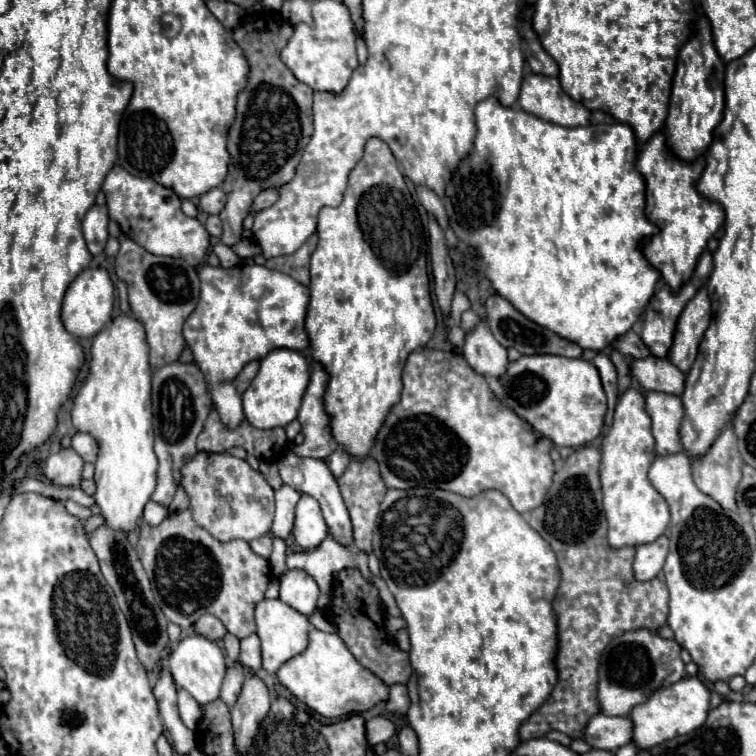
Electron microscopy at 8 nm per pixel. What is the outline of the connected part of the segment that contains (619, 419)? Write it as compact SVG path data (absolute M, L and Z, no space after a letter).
M628 389L614 409L614 421L608 433L602 439L602 459L600 459L600 483L602 483L602 505L606 511L608 521L608 545L612 549L622 547L636 547L644 543L656 541L668 527L670 513L668 505L664 505L664 499L656 489L652 489L652 483L648 481L648 465L652 463L654 453L654 441L652 441L652 423L648 421L648 413L644 413L644 397L640 397L640 389Z

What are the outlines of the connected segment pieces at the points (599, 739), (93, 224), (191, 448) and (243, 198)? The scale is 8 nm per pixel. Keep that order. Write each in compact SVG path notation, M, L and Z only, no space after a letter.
M598 713L588 721L582 739L586 739L592 749L616 751L632 741L632 721L628 721L628 717L608 717Z
M94 205L82 223L84 239L92 255L100 255L108 241L108 209L104 205Z
M172 363L154 371L152 375L152 411L154 411L154 451L158 457L158 473L156 473L156 491L152 493L152 501L168 507L178 489L180 465L188 461L188 457L196 455L196 437L202 431L202 425L212 411L212 401L208 397L204 377L192 363Z
M274 11L252 13L232 31L234 41L244 49L250 63L250 75L246 87L238 93L236 119L228 131L230 165L228 177L222 183L228 201L220 211L224 225L222 241L226 245L240 241L242 221L248 215L254 197L260 191L280 187L294 177L296 165L312 137L312 89L296 81L292 71L278 57L288 37L292 37L292 31L292 25Z

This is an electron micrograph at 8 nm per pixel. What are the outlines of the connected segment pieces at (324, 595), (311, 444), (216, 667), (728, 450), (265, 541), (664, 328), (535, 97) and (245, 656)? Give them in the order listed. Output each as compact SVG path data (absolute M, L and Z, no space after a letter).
M328 535L318 549L287 555L286 567L288 567L288 569L302 569L302 571L306 571L310 577L314 577L314 581L316 581L318 587L320 587L320 597L318 597L318 609L320 609L320 611L326 611L326 607L330 605L332 585L334 585L338 573L340 573L342 569L348 569L348 567L362 567L362 575L366 577L366 581L370 581L372 585L378 587L380 599L382 599L382 603L384 603L384 607L386 607L386 613L392 615L392 617L400 617L400 609L398 609L398 605L396 605L392 593L388 593L388 587L384 585L384 581L382 581L380 577L374 577L374 575L370 573L370 569L368 569L368 555L366 555L366 553L360 553L360 551L356 551L356 549L344 549L344 545L336 545L336 541L332 541L332 535Z
M314 363L310 385L302 397L302 405L298 411L298 421L302 425L304 443L292 447L292 451L300 457L324 459L340 447L340 445L336 445L336 441L330 435L328 415L324 413L322 395L324 395L326 383L328 383L328 375L324 373L324 369L320 365Z
M200 635L184 637L178 645L174 645L168 657L168 667L170 667L174 683L186 689L202 707L220 697L220 687L222 687L222 679L226 673L226 665L224 665L224 653L214 641L208 641L206 637L200 637Z
M726 425L722 435L708 449L708 453L704 457L692 461L692 477L694 477L696 487L702 493L706 493L708 497L712 497L722 509L736 511L736 487L740 483L740 477L742 477L742 465L744 465L744 461L738 453L736 435L732 431L732 425Z
M264 535L264 537L260 537L260 539L250 541L250 549L252 549L256 555L260 555L260 557L268 557L270 551L272 551L272 537L270 537L270 535Z
M706 251L702 257L700 257L700 261L698 261L698 267L696 267L696 273L692 275L692 281L688 281L688 285L684 285L684 289L680 289L680 293L668 293L668 289L658 289L656 293L654 293L654 297L650 299L650 303L646 305L646 309L644 309L644 313L642 313L642 333L640 333L640 337L642 337L642 341L644 341L644 345L650 349L650 353L654 355L654 357L666 357L668 355L668 349L670 349L670 345L672 345L672 337L674 337L674 329L676 329L676 321L678 321L678 317L680 317L680 313L682 313L682 309L684 309L684 305L688 303L688 299L692 299L694 295L696 295L696 291L698 289L702 289L706 283L708 283L708 279L710 279L710 271L712 271L712 253L710 251Z
M530 73L522 81L522 91L518 97L518 105L544 121L552 121L556 125L578 127L590 121L590 111L584 109L578 101L572 101L560 87L556 77Z
M248 635L240 641L240 657L238 661L250 671L260 669L260 639L256 635Z

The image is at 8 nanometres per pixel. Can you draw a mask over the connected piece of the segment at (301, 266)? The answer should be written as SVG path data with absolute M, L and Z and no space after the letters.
M312 235L306 239L306 243L292 255L284 255L284 257L274 257L274 259L268 259L266 261L266 267L268 269L276 269L276 271L282 271L290 277L294 277L296 281L300 281L302 285L310 285L310 255L314 253L316 249L316 241L318 237Z

